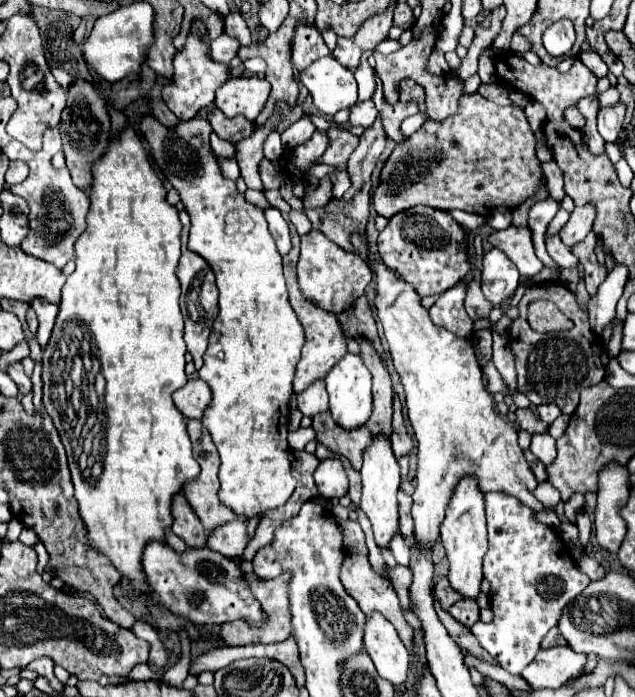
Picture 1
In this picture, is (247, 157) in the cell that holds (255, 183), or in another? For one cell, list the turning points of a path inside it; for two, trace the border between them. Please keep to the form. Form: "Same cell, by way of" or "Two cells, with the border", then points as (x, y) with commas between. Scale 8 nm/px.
Same cell, by way of (251, 170)

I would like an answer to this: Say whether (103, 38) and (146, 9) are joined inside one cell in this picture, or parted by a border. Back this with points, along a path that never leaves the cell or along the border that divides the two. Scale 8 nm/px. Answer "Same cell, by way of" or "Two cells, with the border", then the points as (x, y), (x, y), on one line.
Same cell, by way of (117, 19)

